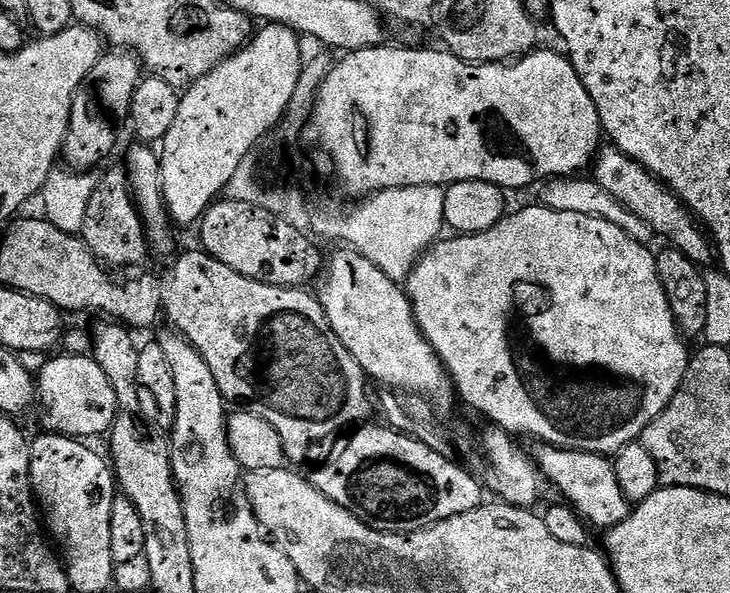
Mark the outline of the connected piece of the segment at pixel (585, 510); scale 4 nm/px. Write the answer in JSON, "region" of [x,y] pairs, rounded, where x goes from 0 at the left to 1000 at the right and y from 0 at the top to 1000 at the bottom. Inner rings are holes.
{"region":[[[758,749],[736,754],[732,774],[741,799],[753,811],[758,825],[767,830],[774,845],[808,880],[812,892],[832,894],[847,887],[859,874],[863,845],[852,833],[847,806],[838,791],[838,776],[819,762],[788,762],[779,755],[760,755]],[[811,877],[811,880],[810,880]]]}

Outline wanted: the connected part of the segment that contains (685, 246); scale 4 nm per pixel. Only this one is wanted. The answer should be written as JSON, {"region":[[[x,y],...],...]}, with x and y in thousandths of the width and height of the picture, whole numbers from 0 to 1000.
{"region":[[[837,246],[823,248],[808,290],[826,324],[852,341],[852,347],[858,347],[863,361],[874,361],[874,368],[879,368],[879,374],[885,374],[885,381],[900,400],[905,398],[910,408],[926,418],[936,432],[945,433],[952,445],[970,449],[974,438],[977,444],[977,413],[966,386],[951,369],[948,356],[905,304],[900,304],[874,273],[852,260],[852,253]]]}

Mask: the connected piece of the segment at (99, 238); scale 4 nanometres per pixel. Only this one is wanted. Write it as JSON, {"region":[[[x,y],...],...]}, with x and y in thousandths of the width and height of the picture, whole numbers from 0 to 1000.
{"region":[[[168,282],[153,283],[149,290],[145,287],[137,290],[137,305],[118,347],[118,369],[112,373],[112,388],[108,396],[118,417],[132,430],[133,438],[155,454],[175,452],[179,445],[189,444],[197,430],[204,430],[203,396],[197,391],[192,352],[186,349],[186,337],[181,332],[181,305]]]}

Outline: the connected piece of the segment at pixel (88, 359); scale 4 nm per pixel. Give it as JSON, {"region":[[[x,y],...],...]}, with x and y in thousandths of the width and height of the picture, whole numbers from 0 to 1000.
{"region":[[[77,599],[52,629],[52,681],[60,686],[59,720],[67,728],[105,739],[137,735],[141,728],[144,734],[162,700],[159,659],[145,624],[140,624],[140,617],[134,617],[125,599]]]}

